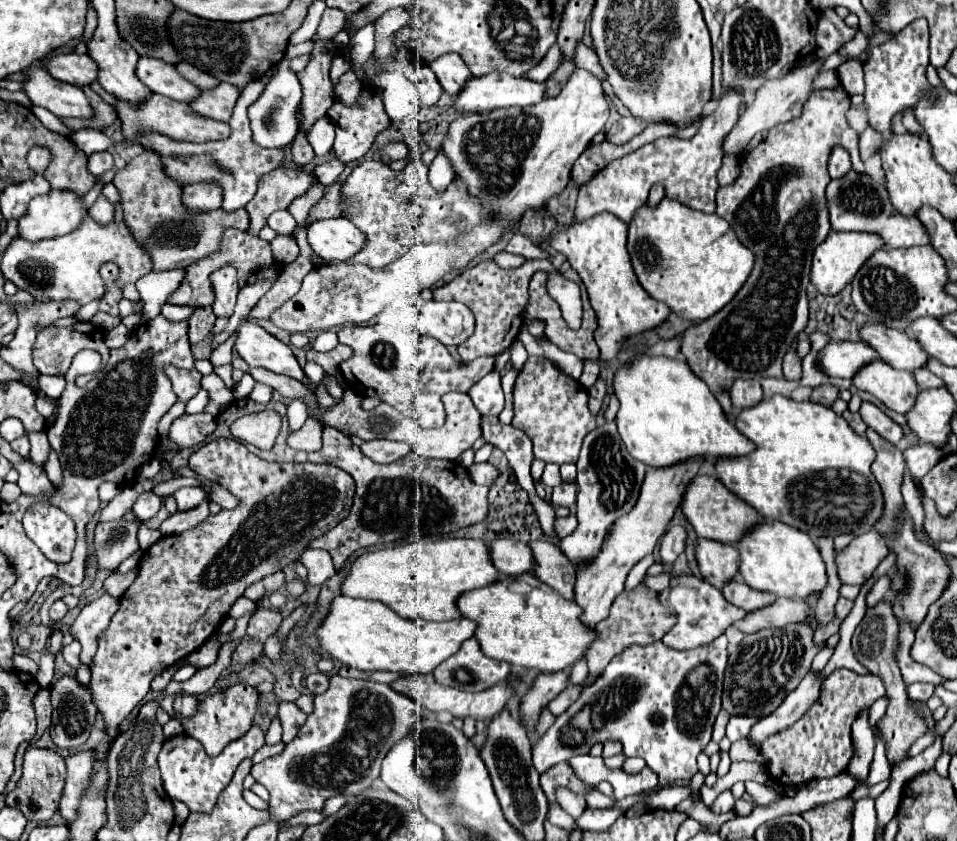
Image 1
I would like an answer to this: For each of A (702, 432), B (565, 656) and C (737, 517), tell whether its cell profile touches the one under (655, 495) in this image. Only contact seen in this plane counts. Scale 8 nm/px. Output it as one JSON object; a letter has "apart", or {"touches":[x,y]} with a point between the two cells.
{"A":{"touches":[678,462]},"B":{"touches":[580,615]},"C":{"touches":[687,486]}}

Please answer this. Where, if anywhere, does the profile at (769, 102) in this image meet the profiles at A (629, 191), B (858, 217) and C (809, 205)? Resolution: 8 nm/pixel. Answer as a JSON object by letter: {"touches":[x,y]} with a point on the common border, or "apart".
{"A":{"touches":[729,133]},"B":"apart","C":{"touches":[793,117]}}

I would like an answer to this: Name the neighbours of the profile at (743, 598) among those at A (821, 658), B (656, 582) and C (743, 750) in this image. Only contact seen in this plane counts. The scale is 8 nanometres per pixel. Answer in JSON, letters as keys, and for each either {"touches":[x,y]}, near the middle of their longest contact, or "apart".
{"A":"apart","B":"apart","C":"apart"}

